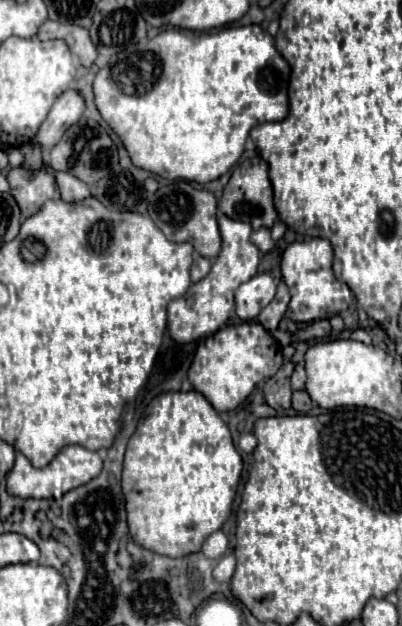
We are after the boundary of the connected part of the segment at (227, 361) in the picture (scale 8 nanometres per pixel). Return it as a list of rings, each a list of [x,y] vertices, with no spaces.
[[[244,322],[238,326],[226,326],[198,344],[188,370],[188,380],[196,392],[204,394],[216,412],[228,412],[238,408],[258,382],[274,376],[282,362],[282,346],[274,336],[260,322]]]

